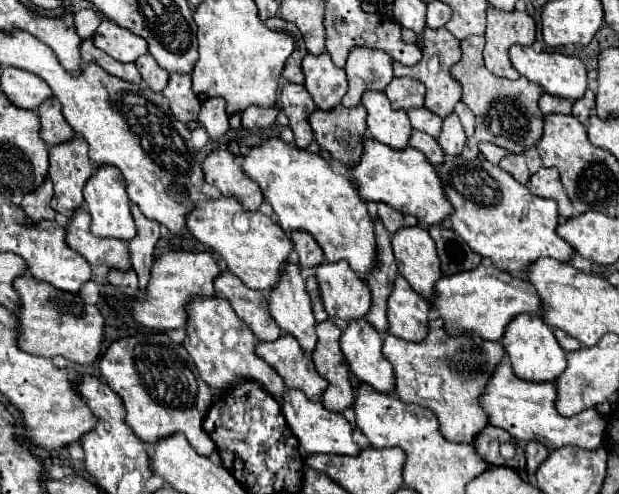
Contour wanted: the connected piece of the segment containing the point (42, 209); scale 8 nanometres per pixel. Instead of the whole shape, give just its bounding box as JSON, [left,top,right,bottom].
[21,179,57,223]

